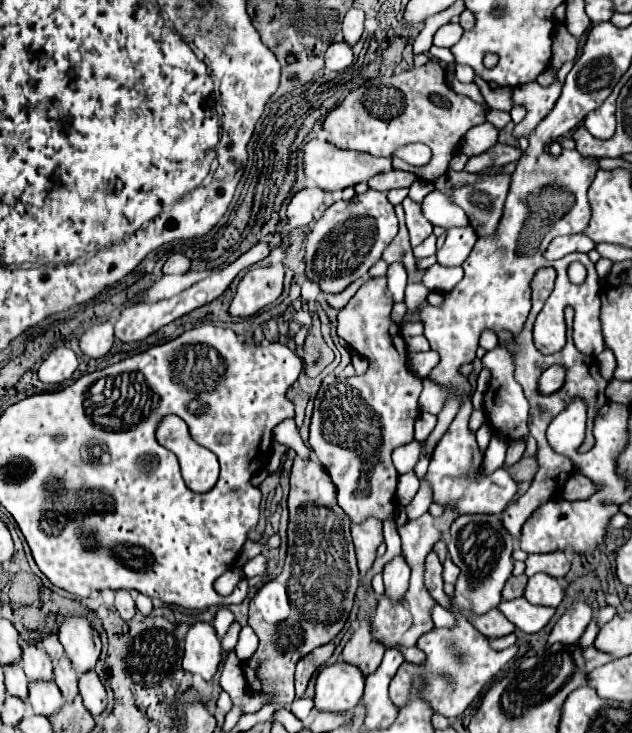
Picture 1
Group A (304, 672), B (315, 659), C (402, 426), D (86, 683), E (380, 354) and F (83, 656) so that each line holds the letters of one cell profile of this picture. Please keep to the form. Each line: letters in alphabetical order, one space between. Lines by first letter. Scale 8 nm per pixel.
A B
C E
D
F

